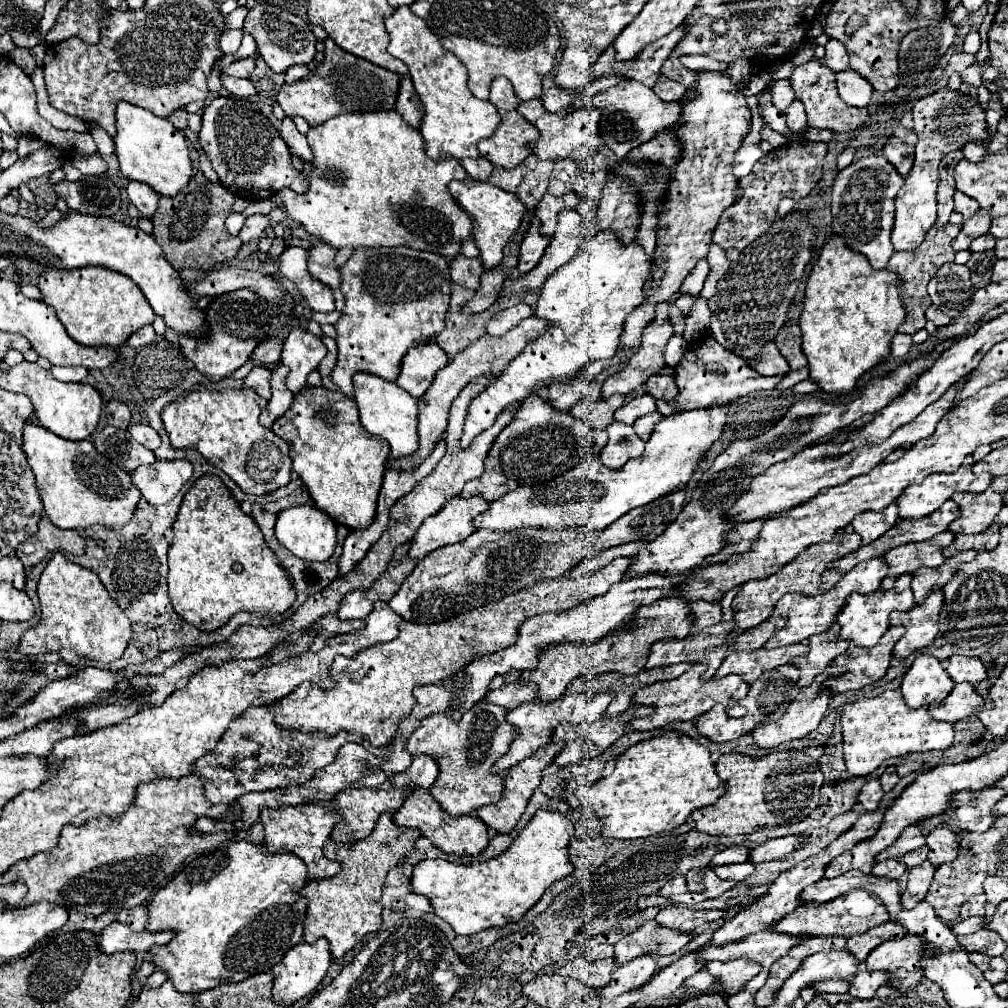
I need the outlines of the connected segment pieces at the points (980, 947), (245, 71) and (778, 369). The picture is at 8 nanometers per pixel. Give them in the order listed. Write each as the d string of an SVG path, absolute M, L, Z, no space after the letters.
M981 929L975 935L957 935L957 941L967 953L979 951L979 953L985 953L989 957L1003 955L1003 951L1007 949L1003 939L991 929Z
M237 59L233 63L229 63L227 67L223 67L225 75L233 75L233 77L249 77L251 71L255 69L255 59Z
M767 343L767 347L763 347L761 361L757 361L753 365L753 369L759 375L765 375L765 377L773 377L773 375L781 375L783 377L783 375L787 375L791 371L787 359L779 353L775 343Z

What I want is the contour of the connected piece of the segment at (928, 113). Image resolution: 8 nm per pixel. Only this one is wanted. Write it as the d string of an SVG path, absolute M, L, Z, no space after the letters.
M941 89L919 99L913 107L913 115L913 129L919 135L919 143L915 145L913 169L909 171L905 185L895 197L895 227L891 241L897 251L915 251L937 219L937 167L941 159L955 149L963 149L963 143L967 143L967 139L987 137L985 113L981 111L977 97L963 97L959 91Z

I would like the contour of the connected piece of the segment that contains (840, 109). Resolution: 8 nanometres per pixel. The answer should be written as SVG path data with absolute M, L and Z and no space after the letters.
M811 59L805 65L795 67L791 75L791 85L793 85L797 99L803 101L805 105L809 127L831 129L831 131L843 133L843 131L857 131L867 119L867 109L857 109L841 101L837 87L835 87L835 73L827 65L819 63L817 59Z

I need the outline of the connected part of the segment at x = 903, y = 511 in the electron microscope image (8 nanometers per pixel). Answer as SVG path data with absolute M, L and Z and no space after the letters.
M969 455L955 473L933 473L923 479L921 485L907 487L907 491L903 491L903 495L899 495L897 499L899 519L927 517L935 513L957 491L983 493L989 487L991 479L987 479L987 475L977 477L971 471L973 463L973 457Z

